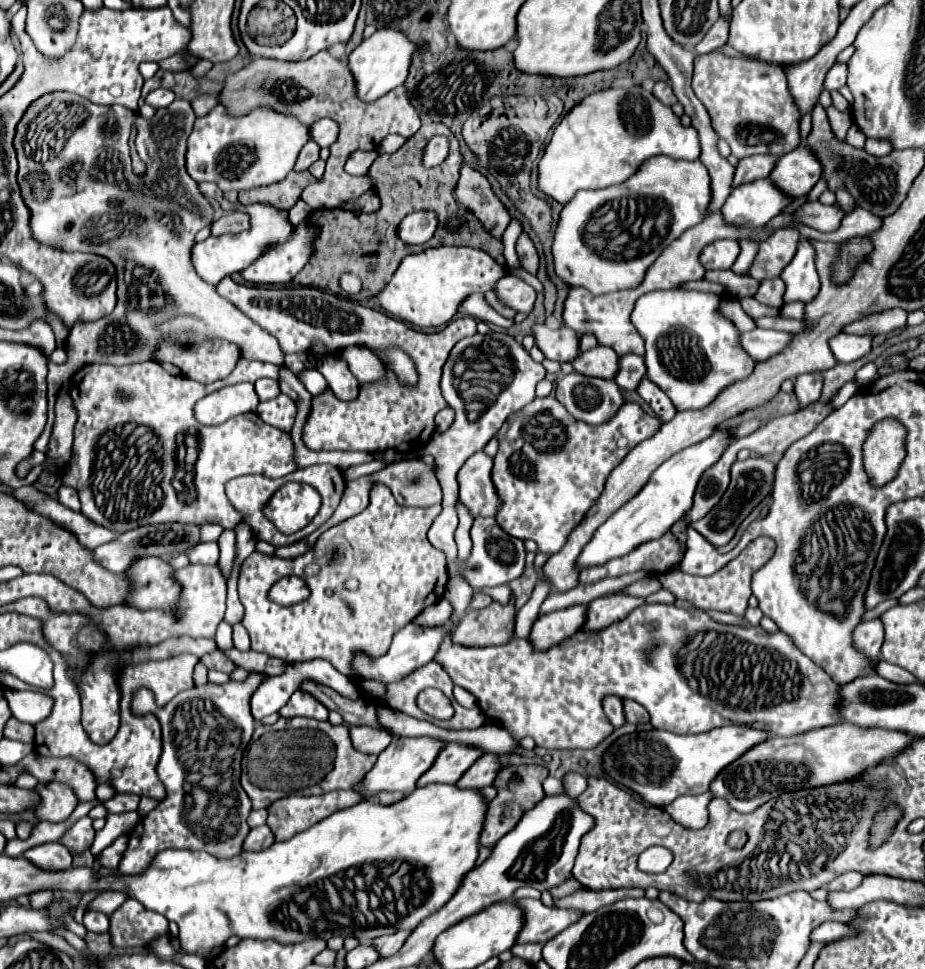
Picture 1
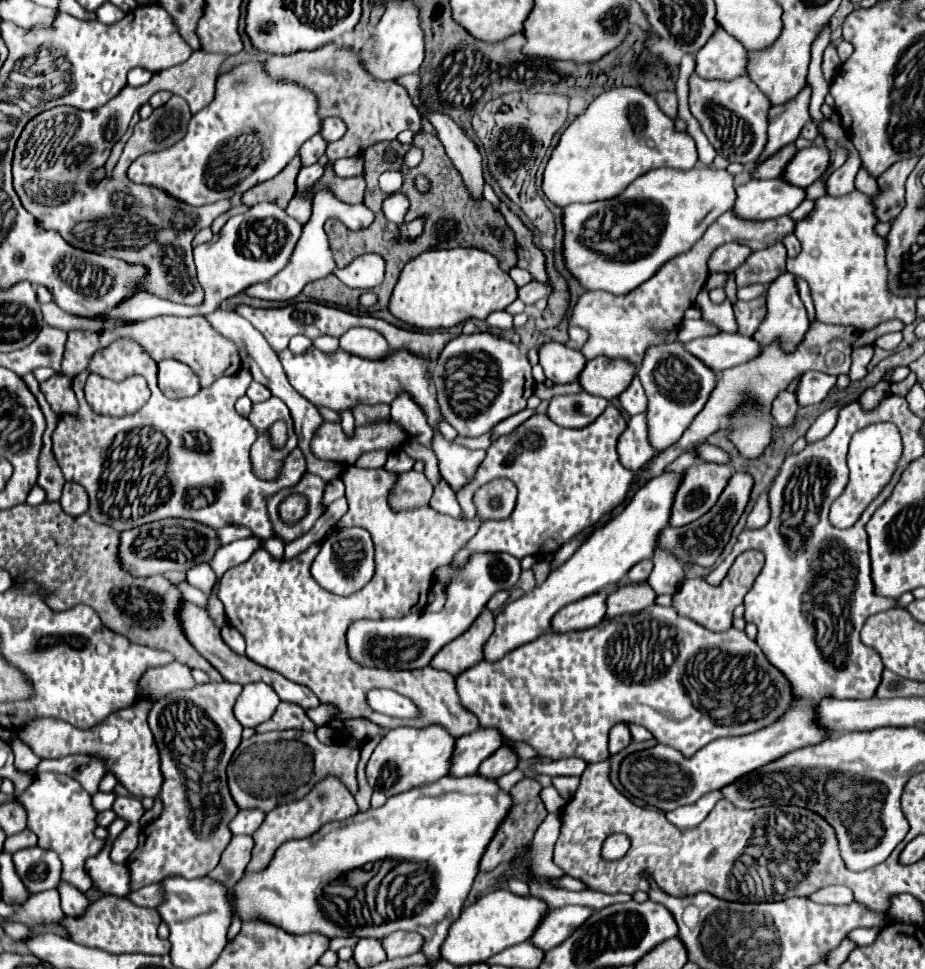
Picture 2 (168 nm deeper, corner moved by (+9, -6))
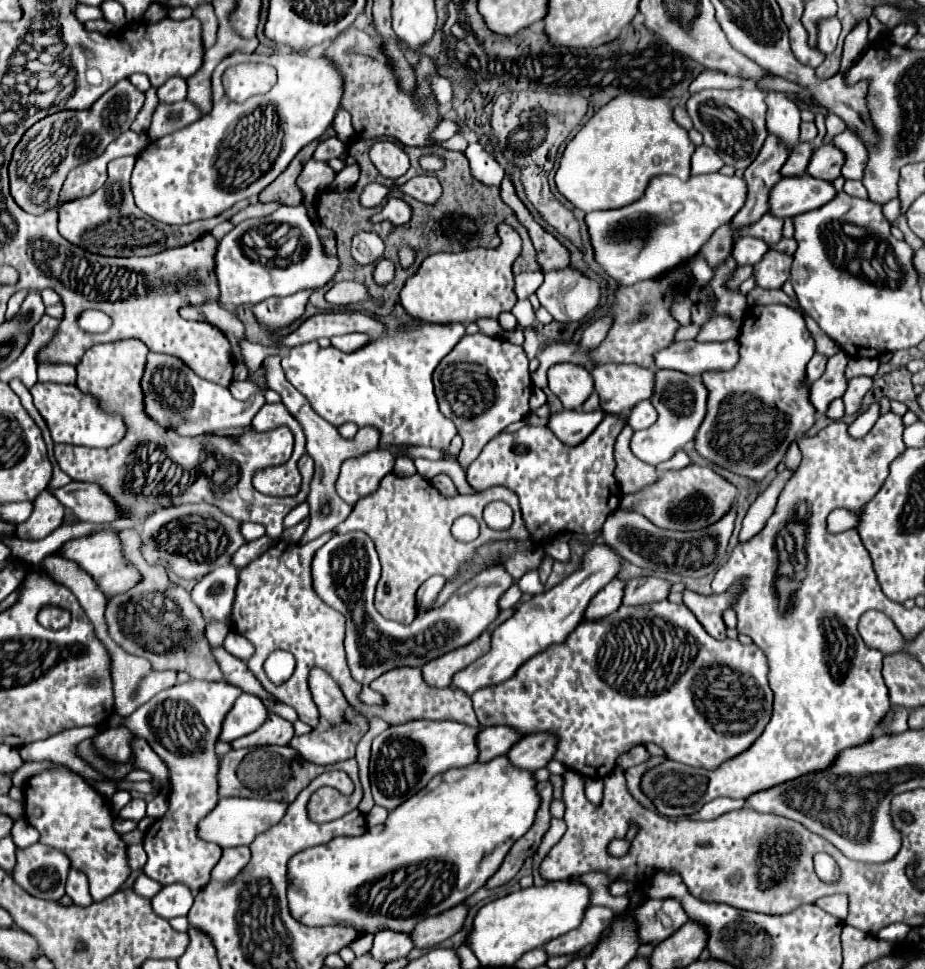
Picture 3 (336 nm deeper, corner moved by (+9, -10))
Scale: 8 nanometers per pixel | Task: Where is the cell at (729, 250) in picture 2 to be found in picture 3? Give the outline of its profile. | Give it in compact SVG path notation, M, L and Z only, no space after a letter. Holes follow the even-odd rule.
M743 236L743 240L735 242L733 256L735 256L735 260L737 260L739 266L743 266L743 264L755 264L755 262L759 262L765 256L767 250L769 250L769 246L763 240L751 238L751 236L747 236L747 238Z

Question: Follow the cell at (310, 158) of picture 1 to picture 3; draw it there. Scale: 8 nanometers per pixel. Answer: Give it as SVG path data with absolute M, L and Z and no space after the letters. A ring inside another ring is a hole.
M327 138L325 142L321 142L313 154L315 160L331 160L331 158L339 158L343 156L343 152L347 150L347 142L341 142L339 138Z

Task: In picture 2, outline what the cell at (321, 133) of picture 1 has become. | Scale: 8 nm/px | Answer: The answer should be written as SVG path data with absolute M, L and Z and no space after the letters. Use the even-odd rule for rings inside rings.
M325 118L325 120L321 122L319 134L321 134L327 142L335 142L335 140L339 140L339 138L345 134L345 124L343 124L343 120L339 120L339 118Z

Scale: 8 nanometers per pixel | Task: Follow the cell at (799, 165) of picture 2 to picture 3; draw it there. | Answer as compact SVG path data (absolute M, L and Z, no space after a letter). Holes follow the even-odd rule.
M823 144L811 156L809 174L819 176L823 180L835 180L841 176L843 164L845 164L845 154L833 144Z

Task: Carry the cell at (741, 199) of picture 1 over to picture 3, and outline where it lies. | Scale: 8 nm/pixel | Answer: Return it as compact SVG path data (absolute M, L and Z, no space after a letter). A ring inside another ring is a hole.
M803 174L797 178L783 178L771 190L771 214L777 218L791 218L815 208L821 208L829 200L833 200L837 190L833 182L811 178L811 174Z

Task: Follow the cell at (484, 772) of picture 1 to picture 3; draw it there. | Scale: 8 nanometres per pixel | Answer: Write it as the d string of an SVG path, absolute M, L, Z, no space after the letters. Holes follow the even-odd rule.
M535 732L535 736L525 736L509 750L509 760L525 770L545 768L555 754L555 736L547 736L547 732Z

